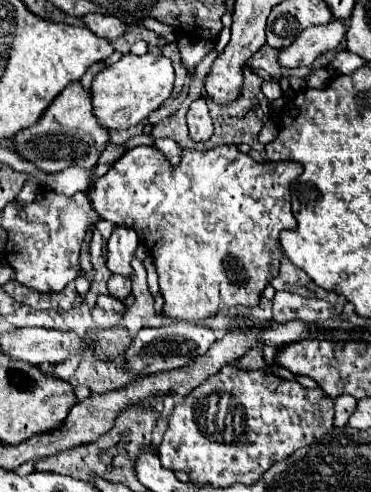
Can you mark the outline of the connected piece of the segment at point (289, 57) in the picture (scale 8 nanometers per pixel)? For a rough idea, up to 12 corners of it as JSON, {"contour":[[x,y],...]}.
{"contour":[[336,19],[304,29],[280,51],[278,65],[312,65],[338,47],[348,27]]}

